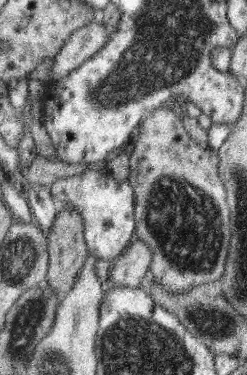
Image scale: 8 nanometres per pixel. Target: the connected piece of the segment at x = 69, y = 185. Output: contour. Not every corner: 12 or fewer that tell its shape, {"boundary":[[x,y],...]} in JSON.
{"boundary":[[108,169],[50,187],[85,217],[97,258],[116,260],[135,237],[133,187]]}

